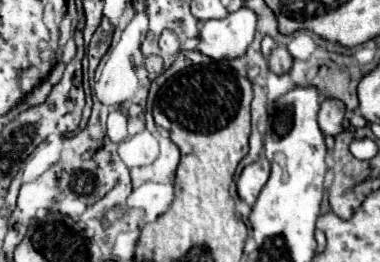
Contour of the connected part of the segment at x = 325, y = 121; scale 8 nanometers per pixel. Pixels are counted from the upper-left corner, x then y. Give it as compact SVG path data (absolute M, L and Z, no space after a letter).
M332 98L322 100L318 112L318 124L324 136L336 136L343 131L354 132L353 127L343 128L342 118L344 118L344 104L340 104L340 100L332 100Z

